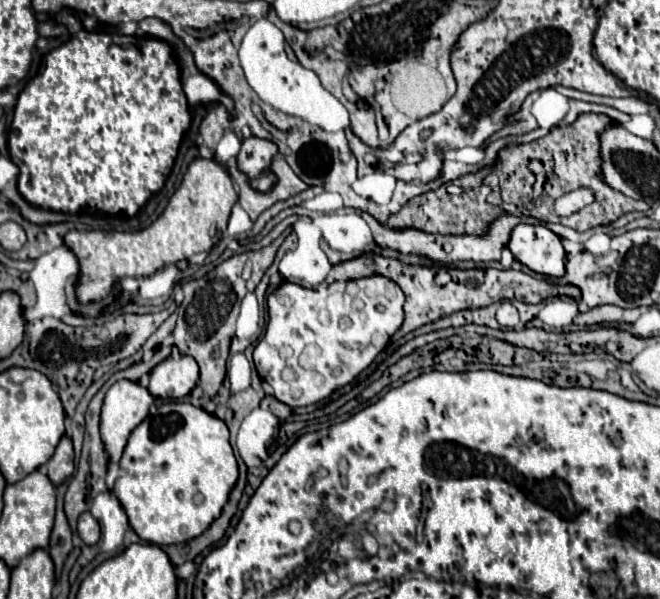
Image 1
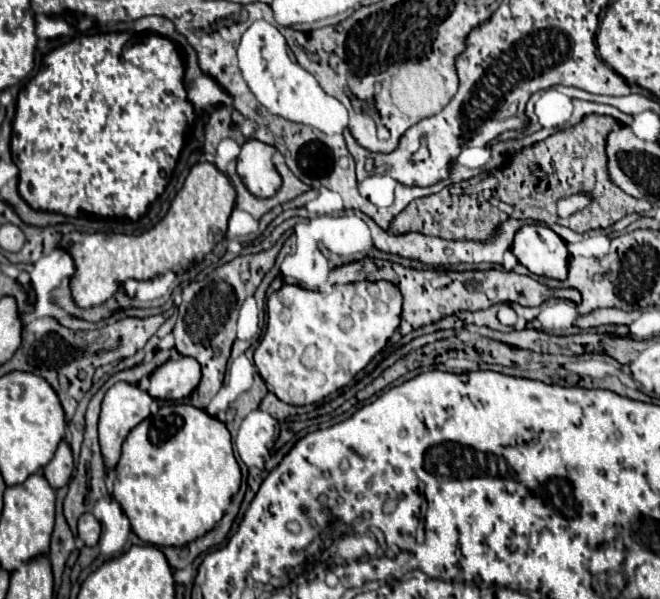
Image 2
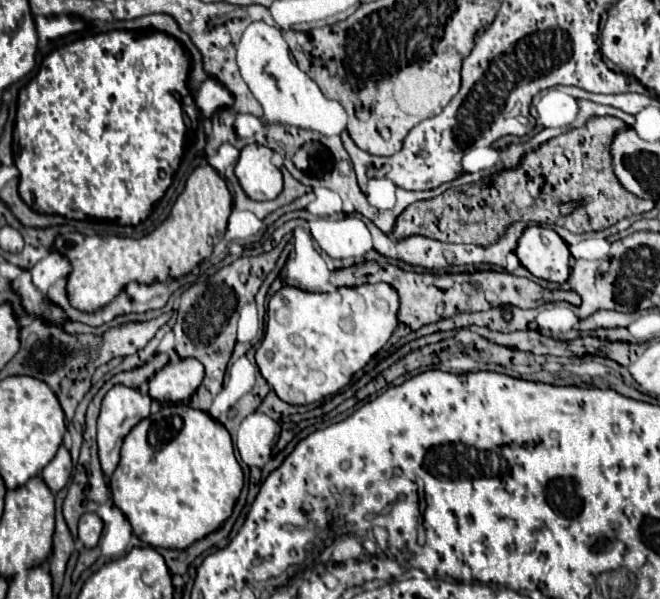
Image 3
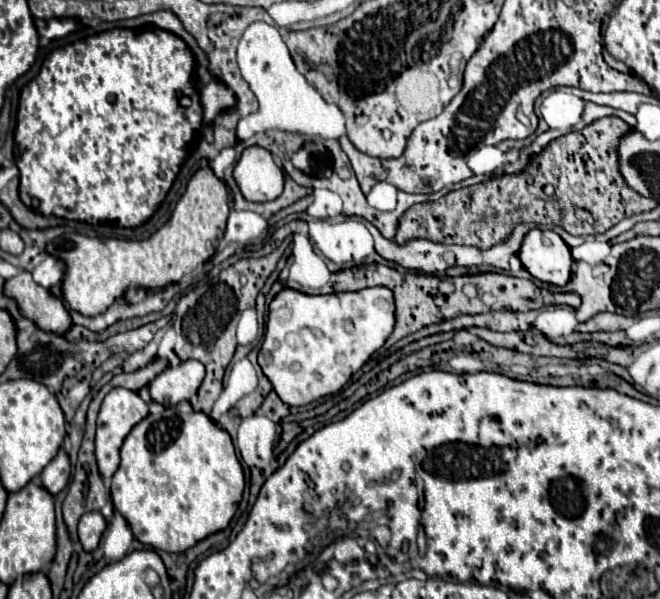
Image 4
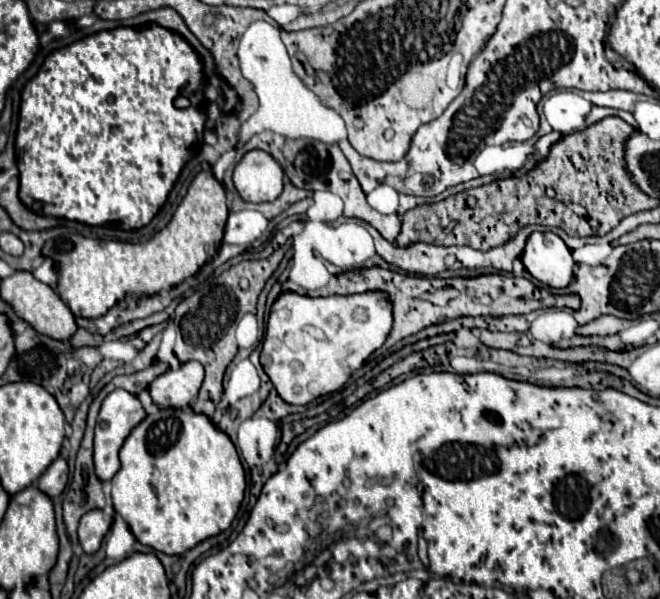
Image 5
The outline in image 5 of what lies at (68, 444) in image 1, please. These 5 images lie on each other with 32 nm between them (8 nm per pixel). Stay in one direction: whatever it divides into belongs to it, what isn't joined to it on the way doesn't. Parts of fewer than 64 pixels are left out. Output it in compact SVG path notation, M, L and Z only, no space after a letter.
M58 456L38 478L38 488L46 492L50 498L56 498L66 488L66 484L68 484L68 462L62 456Z

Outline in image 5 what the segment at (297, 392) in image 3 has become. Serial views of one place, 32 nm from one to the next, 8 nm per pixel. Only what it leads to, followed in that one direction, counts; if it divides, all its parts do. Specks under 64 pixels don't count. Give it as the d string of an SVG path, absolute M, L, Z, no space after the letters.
M282 292L276 302L272 304L270 308L270 316L268 316L268 324L266 324L266 336L264 336L264 344L262 344L262 354L260 354L260 364L264 368L264 372L268 374L270 382L274 384L276 392L280 394L280 398L288 404L308 404L320 396L326 396L326 394L332 394L332 392L338 392L350 378L350 374L354 370L358 370L366 358L376 352L386 336L390 334L390 328L392 328L392 304L390 304L390 296L386 296L386 292L362 292L362 294L354 294L354 296L320 296L320 298L312 298L312 296L302 296L302 294L296 294L296 292Z

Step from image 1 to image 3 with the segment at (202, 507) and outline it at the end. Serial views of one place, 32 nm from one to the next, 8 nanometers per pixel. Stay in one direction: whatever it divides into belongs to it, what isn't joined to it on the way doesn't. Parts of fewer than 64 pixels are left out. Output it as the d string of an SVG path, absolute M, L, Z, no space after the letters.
M164 404L126 436L120 464L112 474L112 500L144 544L188 548L232 514L242 478L230 432L220 422L192 406Z

